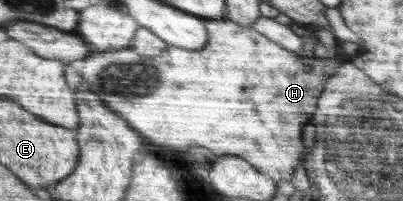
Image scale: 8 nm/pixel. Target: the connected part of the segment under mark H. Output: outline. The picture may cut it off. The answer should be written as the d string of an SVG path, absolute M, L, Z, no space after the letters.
M229 18L204 20L207 43L199 50L168 46L153 57L138 54L131 47L92 54L88 61L77 63L84 82L113 111L134 125L134 130L148 136L156 144L186 150L188 146L204 146L218 155L234 155L251 163L273 182L292 180L292 174L302 154L302 130L312 120L324 82L345 63L331 52L324 60L315 57L312 65L302 62L303 51L286 50L250 27L240 26Z

